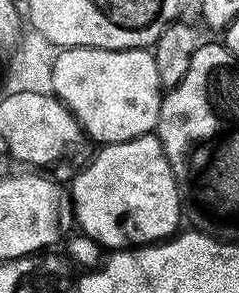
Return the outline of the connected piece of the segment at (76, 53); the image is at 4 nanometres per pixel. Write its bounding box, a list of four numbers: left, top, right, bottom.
[51,48,161,146]

